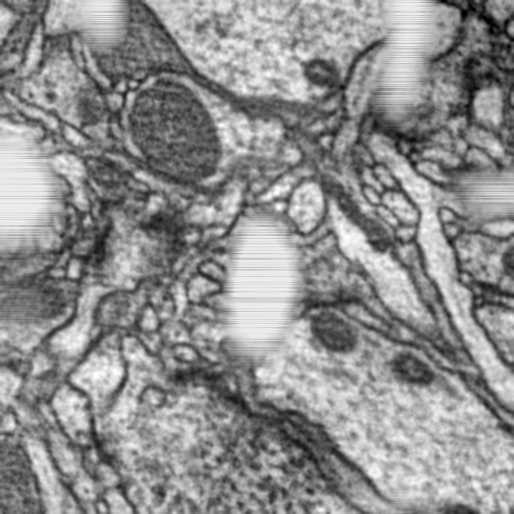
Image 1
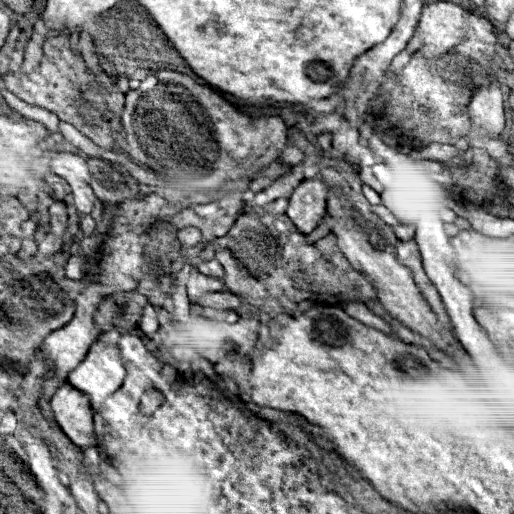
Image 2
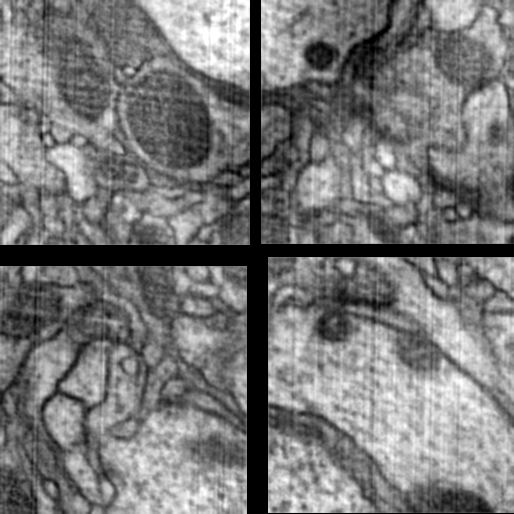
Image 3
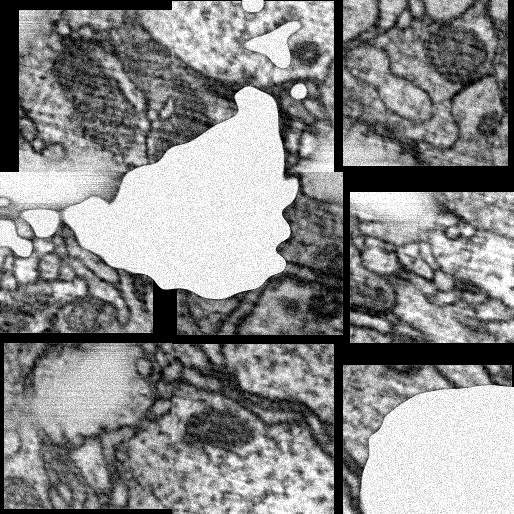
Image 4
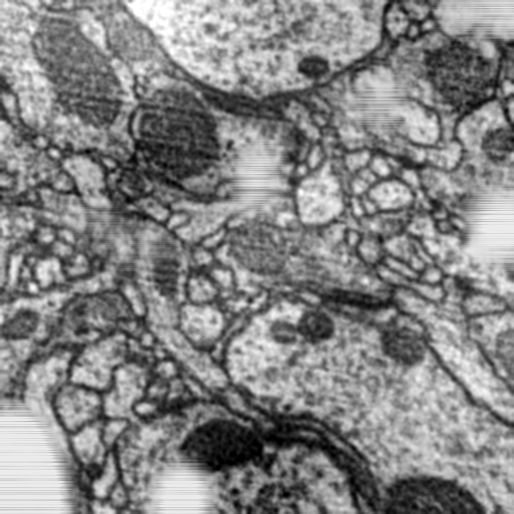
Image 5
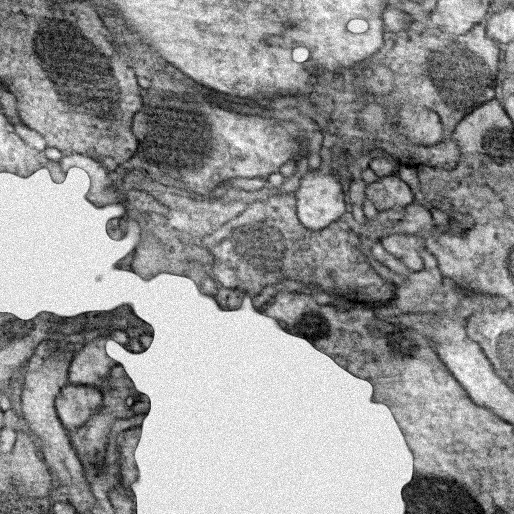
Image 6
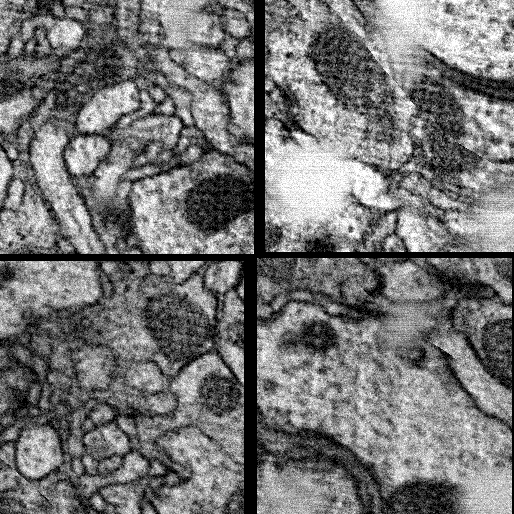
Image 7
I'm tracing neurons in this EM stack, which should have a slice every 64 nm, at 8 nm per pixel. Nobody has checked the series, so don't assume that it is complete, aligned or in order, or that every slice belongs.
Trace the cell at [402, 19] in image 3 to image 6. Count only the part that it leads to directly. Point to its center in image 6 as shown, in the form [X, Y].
[396, 20]

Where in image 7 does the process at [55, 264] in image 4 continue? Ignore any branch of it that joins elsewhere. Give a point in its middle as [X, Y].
[103, 15]

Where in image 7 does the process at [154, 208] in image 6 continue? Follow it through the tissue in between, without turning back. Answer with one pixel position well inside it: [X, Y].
[371, 189]

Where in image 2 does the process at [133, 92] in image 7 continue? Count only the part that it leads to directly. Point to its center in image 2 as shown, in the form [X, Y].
[101, 374]

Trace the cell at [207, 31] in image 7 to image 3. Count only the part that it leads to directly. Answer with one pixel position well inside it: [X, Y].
[200, 308]

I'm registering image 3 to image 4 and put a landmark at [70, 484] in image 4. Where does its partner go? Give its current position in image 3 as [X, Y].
[56, 484]

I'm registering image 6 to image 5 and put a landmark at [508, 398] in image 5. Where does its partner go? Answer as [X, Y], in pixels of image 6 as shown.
[508, 398]

